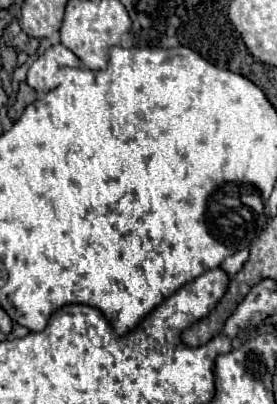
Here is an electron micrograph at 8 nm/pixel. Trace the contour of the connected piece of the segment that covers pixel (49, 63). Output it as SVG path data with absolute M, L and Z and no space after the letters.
M59 43L59 45L49 47L29 67L29 73L27 73L29 87L33 87L39 95L45 95L47 91L55 89L57 87L57 71L61 67L81 67L81 61L73 51L69 51L67 47L63 47Z

